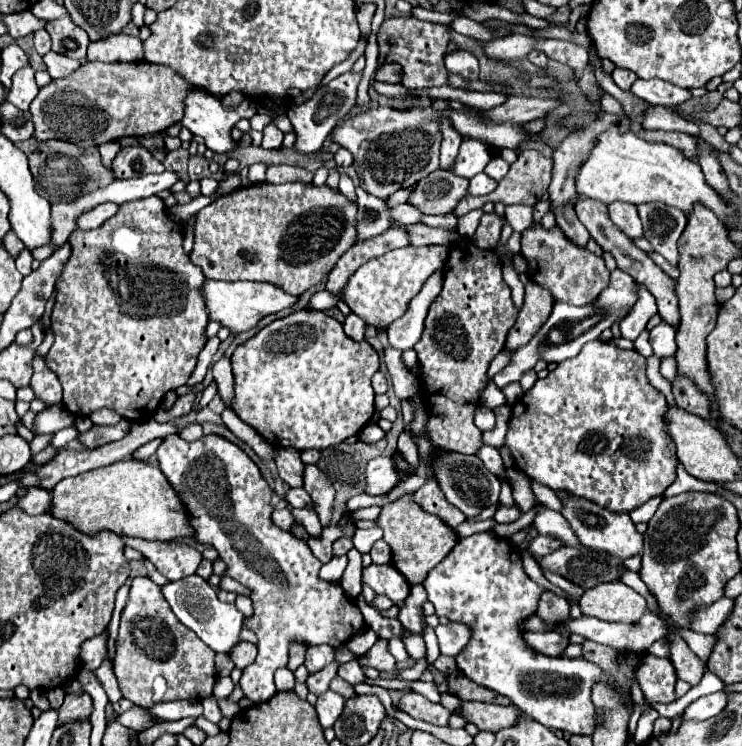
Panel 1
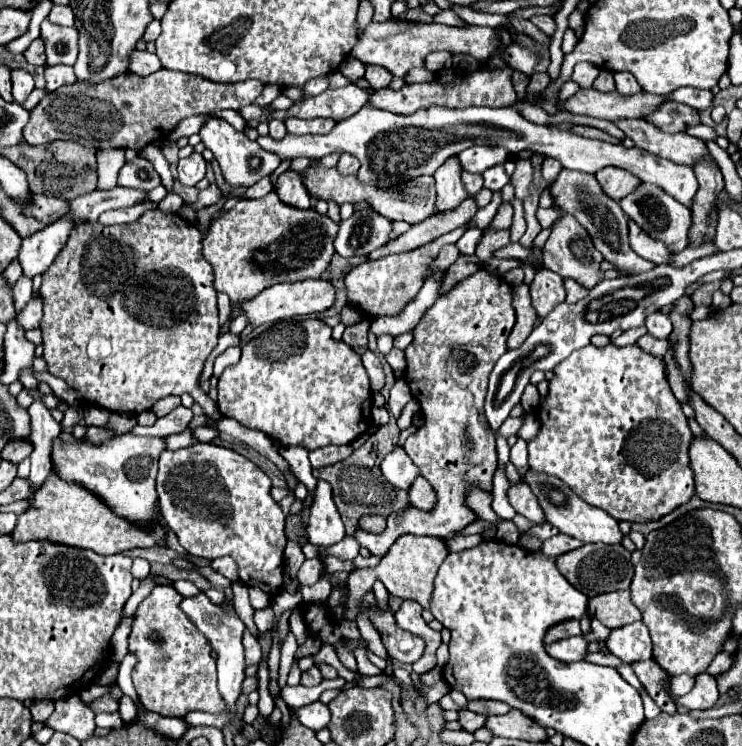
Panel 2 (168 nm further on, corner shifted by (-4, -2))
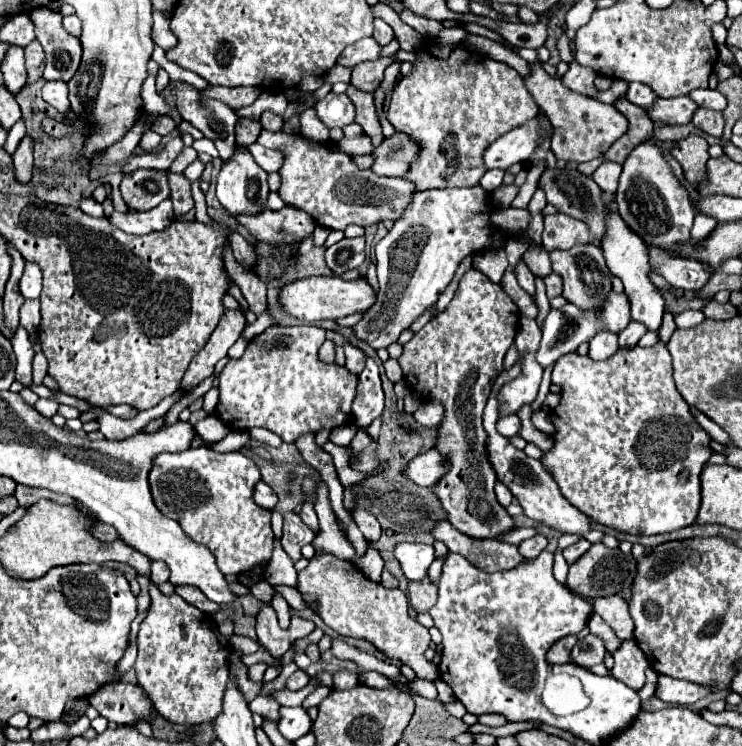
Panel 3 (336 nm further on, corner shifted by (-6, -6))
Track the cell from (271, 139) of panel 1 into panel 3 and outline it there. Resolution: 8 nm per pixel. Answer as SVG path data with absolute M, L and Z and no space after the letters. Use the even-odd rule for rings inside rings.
M264 112L264 114L262 114L262 118L260 118L260 124L262 124L262 128L264 128L264 130L276 132L276 130L282 130L284 120L282 120L278 114L274 114L274 112Z

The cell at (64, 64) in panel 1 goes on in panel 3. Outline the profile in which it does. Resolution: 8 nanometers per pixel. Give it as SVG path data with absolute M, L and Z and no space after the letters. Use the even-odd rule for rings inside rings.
M46 82L42 88L42 98L48 104L52 104L60 114L66 114L70 108L68 84L66 82Z

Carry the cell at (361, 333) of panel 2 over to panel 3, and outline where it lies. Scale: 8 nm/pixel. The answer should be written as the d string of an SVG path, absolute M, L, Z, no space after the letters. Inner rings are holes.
M366 358L366 368L360 374L358 394L352 402L352 416L356 426L370 426L384 410L384 390L380 382L380 372L374 358Z

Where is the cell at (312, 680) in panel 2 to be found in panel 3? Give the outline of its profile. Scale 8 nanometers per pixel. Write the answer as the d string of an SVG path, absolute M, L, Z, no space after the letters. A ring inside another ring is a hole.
M296 670L296 672L288 678L286 688L288 688L288 690L300 690L300 688L304 688L304 686L308 684L308 680L310 680L310 676L308 676L304 670Z

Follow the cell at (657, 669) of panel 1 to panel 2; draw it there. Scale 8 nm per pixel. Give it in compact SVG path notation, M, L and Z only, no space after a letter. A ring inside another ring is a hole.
M699 674L691 692L674 700L688 710L710 710L716 704L716 690L718 688L714 678L706 678L706 674Z

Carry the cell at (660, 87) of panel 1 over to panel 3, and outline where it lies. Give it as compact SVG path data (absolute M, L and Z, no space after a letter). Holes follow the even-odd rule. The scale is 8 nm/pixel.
M692 90L692 94L688 94L688 96L700 108L710 108L710 110L718 110L718 112L722 112L726 108L726 98L718 90Z

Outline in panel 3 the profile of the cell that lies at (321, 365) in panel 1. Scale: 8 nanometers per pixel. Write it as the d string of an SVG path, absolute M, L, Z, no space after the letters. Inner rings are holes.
M272 326L248 342L240 360L230 360L220 374L218 418L230 430L250 430L254 426L276 432L284 442L294 444L302 434L318 434L322 430L344 428L352 420L352 398L356 394L358 376L346 366L326 364L318 358L318 348L326 340L326 330L318 326Z

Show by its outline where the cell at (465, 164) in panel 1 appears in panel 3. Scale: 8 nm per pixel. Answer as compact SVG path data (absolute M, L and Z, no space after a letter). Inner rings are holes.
M536 120L506 132L484 150L486 168L508 170L516 162L532 160L532 152L540 142L540 126Z

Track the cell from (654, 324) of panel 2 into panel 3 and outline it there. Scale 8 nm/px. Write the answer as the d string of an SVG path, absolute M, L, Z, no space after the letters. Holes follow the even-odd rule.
M614 212L608 220L606 238L600 248L604 252L604 258L606 258L610 272L624 282L624 292L630 296L630 304L632 304L632 320L642 322L652 332L658 332L662 326L664 298L654 292L654 286L648 280L650 266L648 266L648 256L646 256L646 242L624 224L624 220L620 218L618 212Z

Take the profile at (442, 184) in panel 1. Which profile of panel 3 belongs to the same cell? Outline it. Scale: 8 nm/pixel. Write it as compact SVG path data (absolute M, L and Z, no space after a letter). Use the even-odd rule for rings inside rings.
M268 130L260 132L258 144L286 154L284 166L280 168L282 186L278 190L282 200L308 212L314 222L332 230L344 230L348 224L372 226L382 220L396 220L416 194L412 182L404 182L404 178L382 178L372 170L358 170L350 156L336 152L328 144L314 144L302 136L274 134Z

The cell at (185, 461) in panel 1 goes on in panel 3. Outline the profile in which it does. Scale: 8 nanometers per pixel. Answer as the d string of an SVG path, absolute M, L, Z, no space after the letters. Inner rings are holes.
M190 448L176 454L158 454L150 472L150 490L158 510L176 520L186 536L198 544L210 548L222 574L248 574L256 566L264 566L272 558L274 532L270 526L272 510L260 508L254 502L254 488L262 482L262 474L252 458L240 452L214 452L210 448Z

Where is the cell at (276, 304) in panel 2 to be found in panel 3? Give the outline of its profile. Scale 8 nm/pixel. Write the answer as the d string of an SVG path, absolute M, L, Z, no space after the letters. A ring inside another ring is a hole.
M308 276L302 280L294 280L290 284L286 284L284 288L280 288L280 304L284 308L284 312L288 316L294 316L298 320L304 322L318 322L318 320L338 320L356 312L364 312L368 310L376 298L374 298L374 290L368 284L366 278L358 278L358 280L342 280L338 276L330 278L330 276Z

